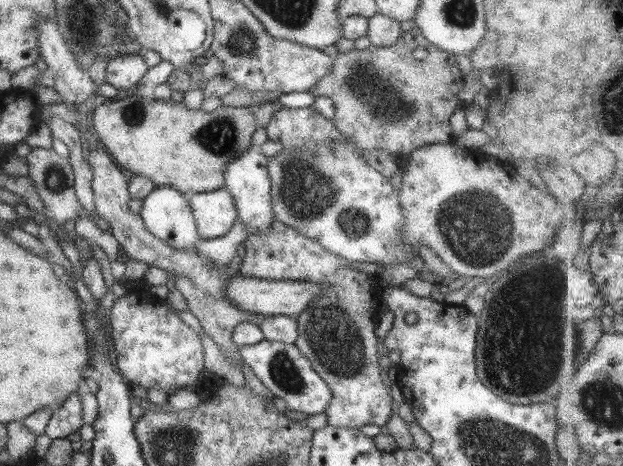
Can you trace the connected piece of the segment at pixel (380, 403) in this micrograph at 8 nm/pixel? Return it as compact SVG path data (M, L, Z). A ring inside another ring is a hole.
M274 217L269 223L269 232L248 236L243 245L245 256L239 268L240 276L267 280L307 281L315 285L325 285L323 287L325 290L318 294L311 304L306 304L306 307L303 307L294 317L297 321L297 336L293 344L330 390L331 396L324 411L327 425L359 428L361 425L372 424L382 429L392 414L390 405L393 399L384 388L387 381L377 362L381 345L374 334L376 321L373 305L379 300L379 292L382 289L378 285L378 278L350 267L350 262L346 259L326 251L315 239L299 234L294 228L288 227Z

